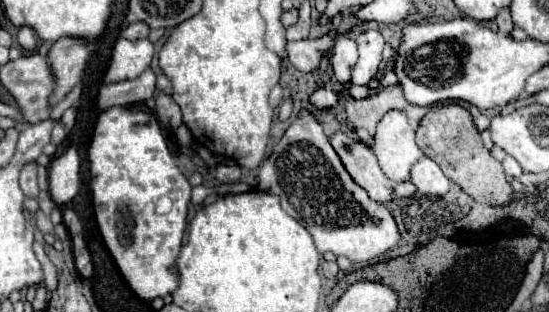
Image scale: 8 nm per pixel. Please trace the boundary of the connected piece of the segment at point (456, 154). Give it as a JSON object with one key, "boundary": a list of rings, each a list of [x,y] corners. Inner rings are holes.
{"boundary":[[[460,104],[432,106],[428,114],[420,120],[416,142],[422,148],[422,152],[442,168],[446,178],[456,182],[476,202],[488,206],[506,206],[512,202],[512,186],[502,170],[502,164],[494,160],[490,152],[484,148],[474,118],[464,106]]]}

